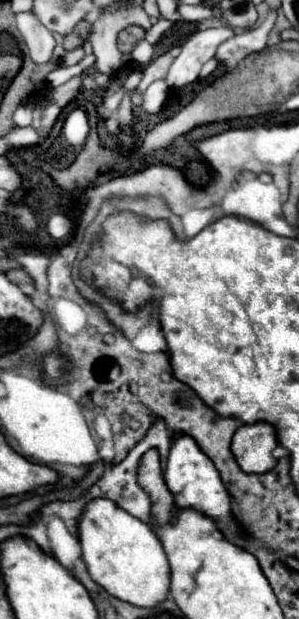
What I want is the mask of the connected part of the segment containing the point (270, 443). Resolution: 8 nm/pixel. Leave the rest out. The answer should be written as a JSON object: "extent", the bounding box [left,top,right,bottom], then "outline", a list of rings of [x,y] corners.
{"extent":[232,422,278,474],"outline":[[[266,422],[244,424],[236,430],[232,438],[232,452],[240,468],[248,474],[270,472],[278,462],[272,456],[276,446],[278,446],[276,430]]]}

